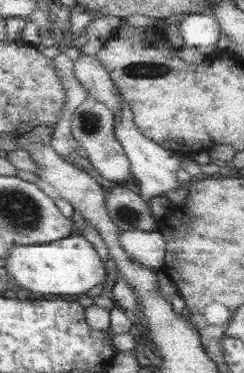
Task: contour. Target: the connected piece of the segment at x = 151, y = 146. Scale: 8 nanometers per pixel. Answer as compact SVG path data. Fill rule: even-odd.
M121 95L121 111L119 116L115 117L115 137L125 149L125 155L131 162L131 173L138 180L141 196L147 202L150 209L149 200L155 196L162 196L165 192L177 190L177 171L181 170L181 160L186 156L181 156L172 150L167 150L160 144L155 143L152 139L140 132L136 122L135 114L131 110L129 102Z

